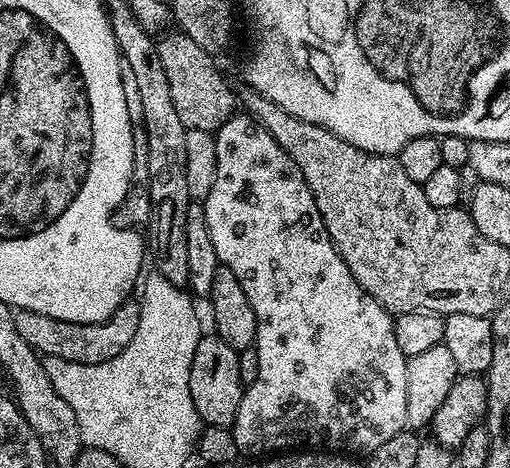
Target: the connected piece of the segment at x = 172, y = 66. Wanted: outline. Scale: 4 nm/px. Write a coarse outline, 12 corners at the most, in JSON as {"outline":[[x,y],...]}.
{"outline":[[186,34],[157,42],[175,112],[213,134],[233,117],[218,59]]}

